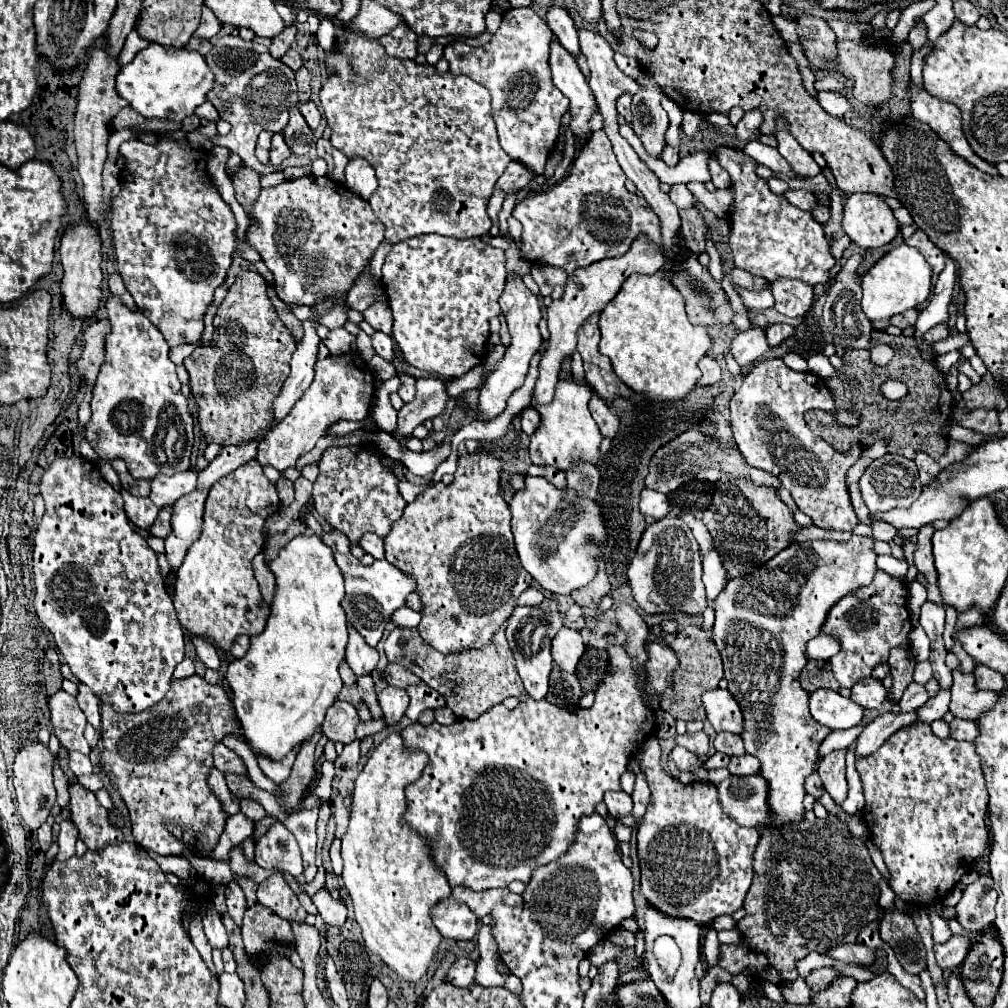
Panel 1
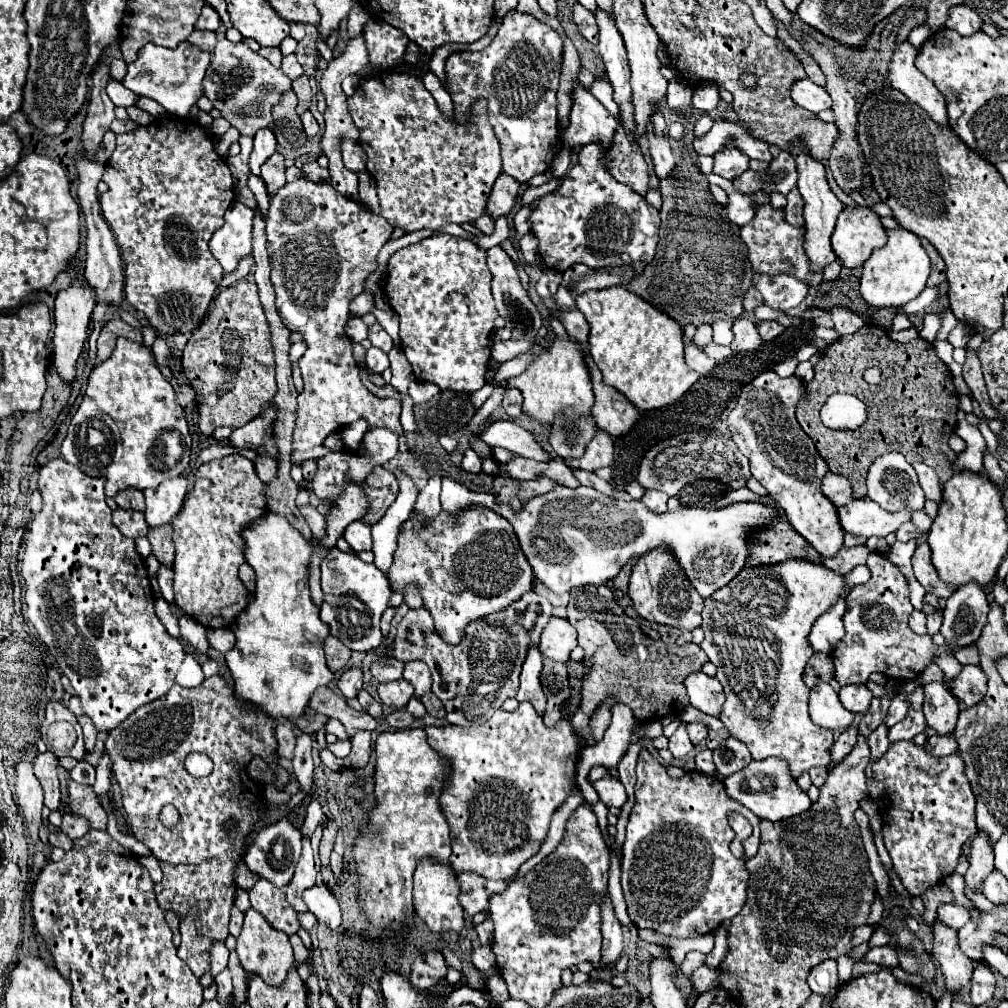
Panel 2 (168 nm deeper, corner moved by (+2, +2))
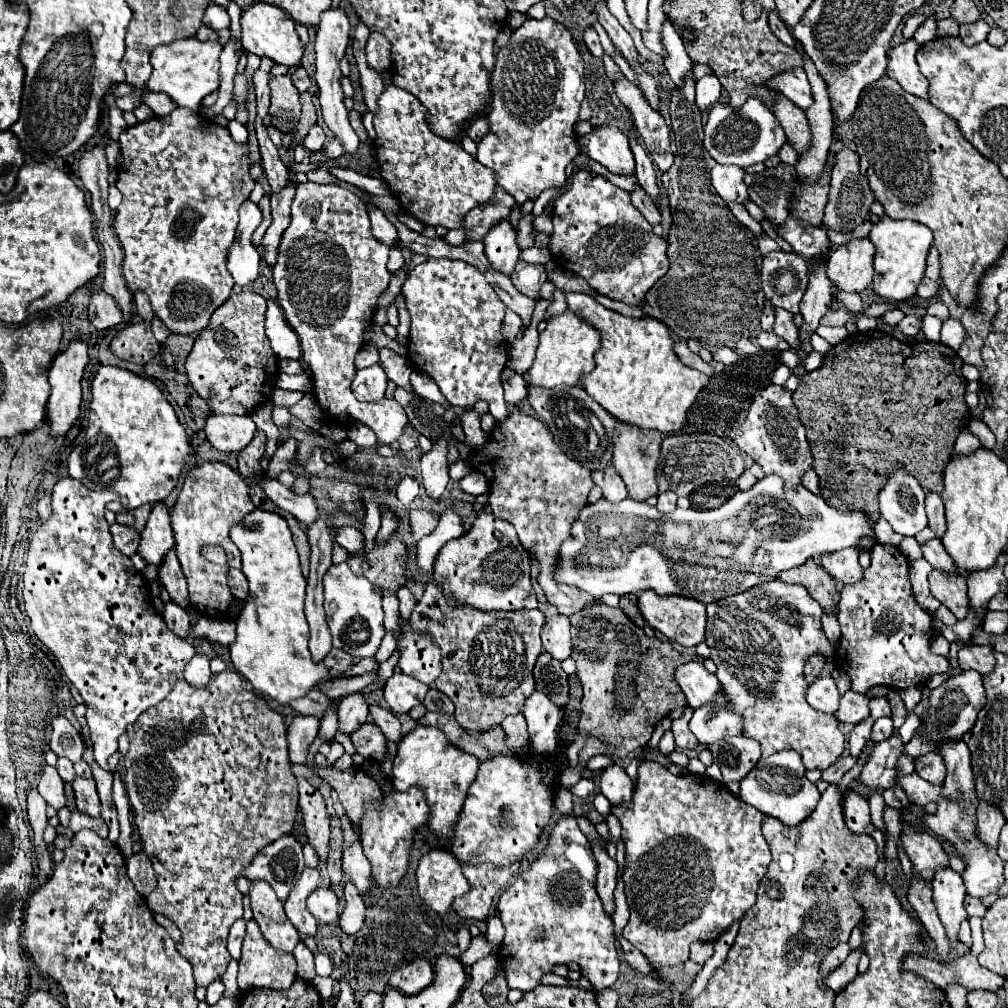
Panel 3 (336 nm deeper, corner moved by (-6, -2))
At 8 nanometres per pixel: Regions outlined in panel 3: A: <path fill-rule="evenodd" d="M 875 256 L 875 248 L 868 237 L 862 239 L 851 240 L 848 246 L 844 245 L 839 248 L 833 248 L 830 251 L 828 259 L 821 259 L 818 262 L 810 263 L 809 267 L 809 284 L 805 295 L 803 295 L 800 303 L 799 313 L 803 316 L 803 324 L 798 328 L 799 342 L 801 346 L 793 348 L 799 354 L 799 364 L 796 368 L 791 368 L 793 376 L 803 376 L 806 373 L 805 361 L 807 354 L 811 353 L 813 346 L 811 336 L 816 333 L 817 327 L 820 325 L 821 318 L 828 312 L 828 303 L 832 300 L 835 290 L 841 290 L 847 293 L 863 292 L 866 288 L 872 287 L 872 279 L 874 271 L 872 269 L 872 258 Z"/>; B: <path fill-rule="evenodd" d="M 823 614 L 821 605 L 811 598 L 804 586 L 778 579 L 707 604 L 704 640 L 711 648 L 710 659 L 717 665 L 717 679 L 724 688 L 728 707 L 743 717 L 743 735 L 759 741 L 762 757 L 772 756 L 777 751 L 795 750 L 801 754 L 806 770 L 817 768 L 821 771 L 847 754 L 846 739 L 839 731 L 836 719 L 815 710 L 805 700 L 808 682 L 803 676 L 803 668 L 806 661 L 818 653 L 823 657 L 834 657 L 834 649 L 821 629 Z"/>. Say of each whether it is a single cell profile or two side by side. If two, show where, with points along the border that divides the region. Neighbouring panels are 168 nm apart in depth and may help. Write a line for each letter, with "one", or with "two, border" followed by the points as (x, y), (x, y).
A: two, border (827, 259), (825, 267), (826, 277), (835, 289)
B: one

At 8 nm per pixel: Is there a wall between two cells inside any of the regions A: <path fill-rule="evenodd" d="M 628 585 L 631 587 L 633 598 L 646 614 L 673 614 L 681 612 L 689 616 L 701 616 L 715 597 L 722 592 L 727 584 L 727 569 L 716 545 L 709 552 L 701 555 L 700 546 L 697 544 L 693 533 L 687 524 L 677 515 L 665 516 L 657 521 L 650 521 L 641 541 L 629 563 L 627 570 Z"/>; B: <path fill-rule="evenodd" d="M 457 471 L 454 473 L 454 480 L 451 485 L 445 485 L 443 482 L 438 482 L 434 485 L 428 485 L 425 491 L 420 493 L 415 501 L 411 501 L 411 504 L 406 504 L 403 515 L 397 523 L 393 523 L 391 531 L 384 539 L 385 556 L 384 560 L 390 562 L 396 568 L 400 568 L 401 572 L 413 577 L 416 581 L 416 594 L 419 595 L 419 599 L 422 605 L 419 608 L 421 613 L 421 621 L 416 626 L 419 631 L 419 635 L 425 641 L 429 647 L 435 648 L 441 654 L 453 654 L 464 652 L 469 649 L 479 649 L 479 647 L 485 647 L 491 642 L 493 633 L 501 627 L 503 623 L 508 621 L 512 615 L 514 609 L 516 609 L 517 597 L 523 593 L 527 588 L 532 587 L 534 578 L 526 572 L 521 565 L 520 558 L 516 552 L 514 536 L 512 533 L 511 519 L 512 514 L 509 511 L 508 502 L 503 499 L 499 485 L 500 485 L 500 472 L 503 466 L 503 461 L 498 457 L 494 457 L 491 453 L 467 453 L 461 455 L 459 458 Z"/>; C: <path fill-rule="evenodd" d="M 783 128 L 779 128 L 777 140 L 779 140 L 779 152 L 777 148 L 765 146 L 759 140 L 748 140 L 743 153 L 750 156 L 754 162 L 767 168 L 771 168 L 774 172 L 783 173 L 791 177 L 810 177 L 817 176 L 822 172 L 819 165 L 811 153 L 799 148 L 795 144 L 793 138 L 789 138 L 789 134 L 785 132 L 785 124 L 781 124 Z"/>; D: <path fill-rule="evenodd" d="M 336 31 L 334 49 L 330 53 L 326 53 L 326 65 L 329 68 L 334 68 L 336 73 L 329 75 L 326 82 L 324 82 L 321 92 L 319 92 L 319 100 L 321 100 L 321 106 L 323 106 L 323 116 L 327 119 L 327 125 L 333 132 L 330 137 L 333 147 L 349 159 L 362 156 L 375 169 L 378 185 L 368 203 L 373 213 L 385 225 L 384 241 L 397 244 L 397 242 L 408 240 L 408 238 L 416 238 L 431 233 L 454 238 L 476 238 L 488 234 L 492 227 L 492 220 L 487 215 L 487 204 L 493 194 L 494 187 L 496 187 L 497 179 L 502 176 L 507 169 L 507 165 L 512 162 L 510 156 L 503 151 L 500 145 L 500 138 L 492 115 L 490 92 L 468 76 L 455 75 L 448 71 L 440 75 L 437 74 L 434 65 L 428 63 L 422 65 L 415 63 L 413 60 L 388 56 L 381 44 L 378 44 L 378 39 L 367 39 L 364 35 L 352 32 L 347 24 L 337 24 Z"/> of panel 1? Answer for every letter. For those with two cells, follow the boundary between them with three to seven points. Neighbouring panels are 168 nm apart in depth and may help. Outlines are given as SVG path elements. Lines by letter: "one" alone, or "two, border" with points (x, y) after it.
A: two, border (701, 555), (701, 581), (709, 603)
B: one
C: two, border (779, 152), (788, 164), (796, 175)
D: one

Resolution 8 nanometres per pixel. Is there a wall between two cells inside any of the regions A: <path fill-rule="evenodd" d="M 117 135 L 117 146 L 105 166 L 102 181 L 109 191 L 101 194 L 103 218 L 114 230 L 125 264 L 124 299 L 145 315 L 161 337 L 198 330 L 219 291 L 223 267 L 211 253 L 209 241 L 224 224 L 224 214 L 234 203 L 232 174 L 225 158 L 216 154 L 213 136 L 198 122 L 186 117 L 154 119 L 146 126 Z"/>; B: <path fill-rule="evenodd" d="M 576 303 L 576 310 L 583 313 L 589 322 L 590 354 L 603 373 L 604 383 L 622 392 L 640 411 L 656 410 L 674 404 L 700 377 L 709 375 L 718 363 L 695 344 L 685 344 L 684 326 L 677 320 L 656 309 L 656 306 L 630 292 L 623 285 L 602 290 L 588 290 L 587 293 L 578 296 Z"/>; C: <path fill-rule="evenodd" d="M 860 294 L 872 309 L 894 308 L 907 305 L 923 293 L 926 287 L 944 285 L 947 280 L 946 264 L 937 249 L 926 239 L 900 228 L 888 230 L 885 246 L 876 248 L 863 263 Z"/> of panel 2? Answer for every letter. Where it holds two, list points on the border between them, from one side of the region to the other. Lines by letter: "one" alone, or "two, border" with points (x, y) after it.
A: one
B: two, border (686, 344), (683, 353), (684, 359), (700, 376)
C: two, border (920, 239), (920, 244), (926, 251), (930, 261), (927, 286)

